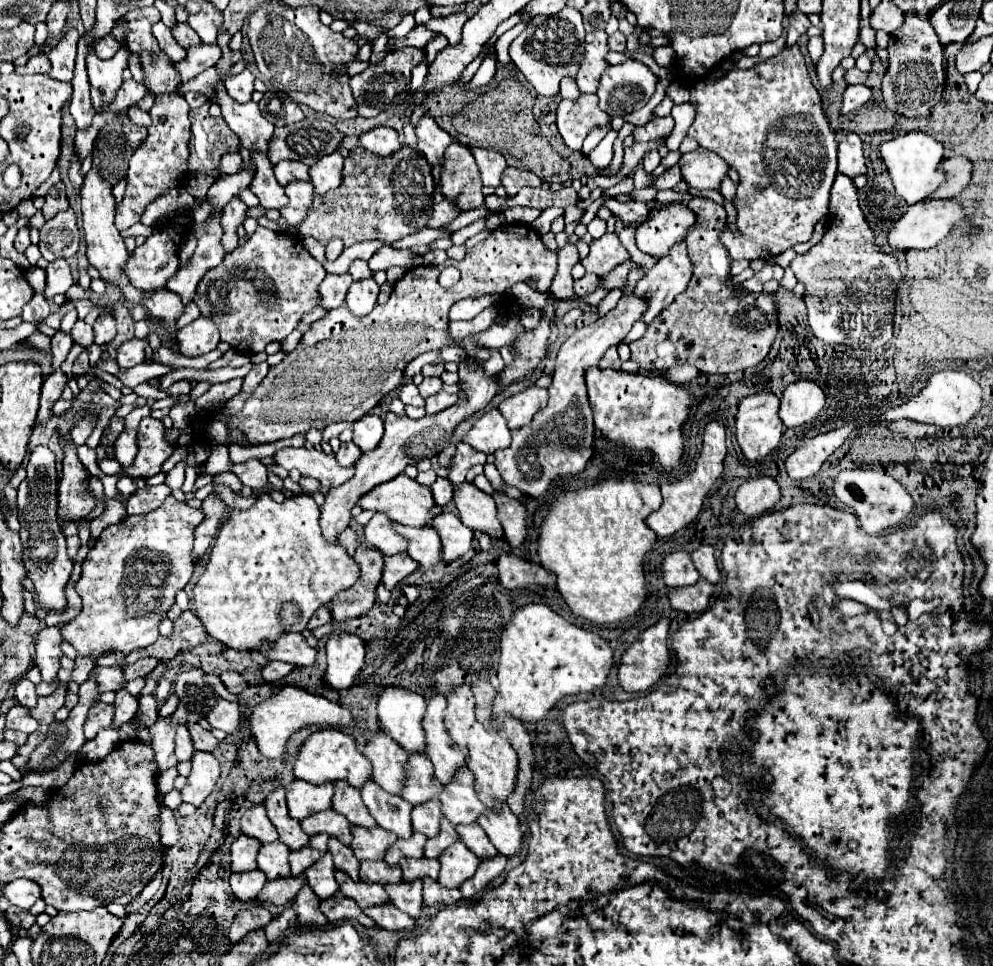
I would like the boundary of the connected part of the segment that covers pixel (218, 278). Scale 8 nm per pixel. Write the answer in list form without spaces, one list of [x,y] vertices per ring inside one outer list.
[[[257,227],[243,245],[227,253],[223,263],[199,281],[193,303],[201,315],[213,317],[221,341],[227,341],[239,353],[257,353],[267,343],[285,339],[299,325],[301,315],[319,303],[317,285],[323,281],[325,269],[305,251],[299,239],[289,237],[295,235]]]

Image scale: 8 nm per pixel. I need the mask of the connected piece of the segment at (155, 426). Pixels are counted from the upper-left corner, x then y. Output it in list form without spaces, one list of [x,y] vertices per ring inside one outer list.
[[[143,417],[137,427],[137,455],[130,467],[122,466],[118,475],[147,479],[161,471],[163,461],[173,453],[173,447],[163,439],[163,423],[153,417]]]

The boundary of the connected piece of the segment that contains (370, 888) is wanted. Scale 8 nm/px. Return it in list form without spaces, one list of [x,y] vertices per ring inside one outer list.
[[[339,869],[335,873],[335,879],[339,883],[339,889],[347,897],[355,899],[361,909],[373,907],[373,905],[383,905],[389,901],[387,891],[383,887],[379,887],[379,883],[363,883],[363,881],[355,883],[349,875],[343,875],[343,871],[339,871]]]

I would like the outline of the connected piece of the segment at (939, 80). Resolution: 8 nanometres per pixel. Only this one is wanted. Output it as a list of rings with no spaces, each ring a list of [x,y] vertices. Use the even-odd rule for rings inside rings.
[[[915,11],[905,13],[905,21],[891,33],[889,39],[889,69],[883,77],[883,99],[887,105],[897,107],[897,113],[907,117],[921,117],[939,103],[945,83],[943,67],[943,45],[935,35],[935,29],[927,19]]]

